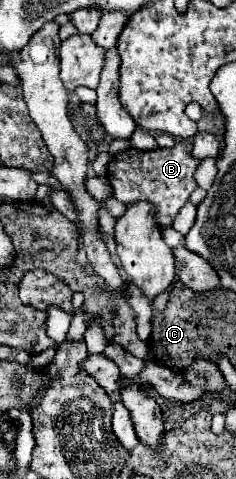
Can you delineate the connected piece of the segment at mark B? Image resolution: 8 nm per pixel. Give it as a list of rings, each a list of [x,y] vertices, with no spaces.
[[[184,139],[178,141],[172,149],[128,149],[114,155],[108,165],[108,181],[114,191],[114,197],[126,205],[148,201],[154,207],[154,219],[160,225],[170,225],[180,207],[188,201],[190,193],[198,187],[194,181],[194,169],[198,161],[190,155],[190,149],[192,143]]]

